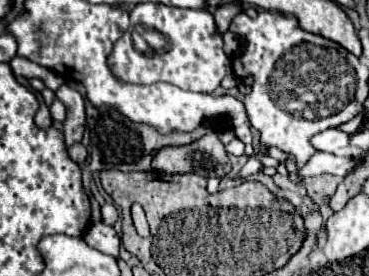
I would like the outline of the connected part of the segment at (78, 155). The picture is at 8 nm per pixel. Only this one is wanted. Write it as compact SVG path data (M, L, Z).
M76 142L76 144L72 144L72 146L68 148L68 154L70 154L70 158L72 158L74 162L78 162L78 164L84 164L84 160L86 160L88 152L83 144Z

